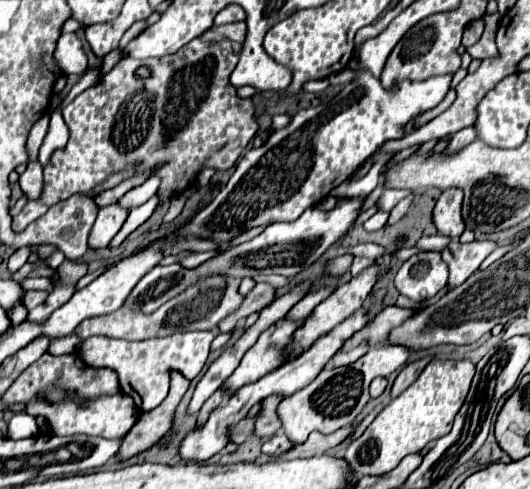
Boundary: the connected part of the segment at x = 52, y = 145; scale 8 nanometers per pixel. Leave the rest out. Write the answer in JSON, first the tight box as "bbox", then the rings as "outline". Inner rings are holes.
{"bbox":[39,104,69,166],"outline":[[[59,104],[53,112],[51,112],[51,124],[49,124],[49,132],[43,140],[43,146],[39,150],[39,162],[41,166],[47,166],[47,162],[51,160],[51,154],[59,148],[65,148],[67,140],[69,140],[69,128],[61,116],[63,112],[63,104]]]}

